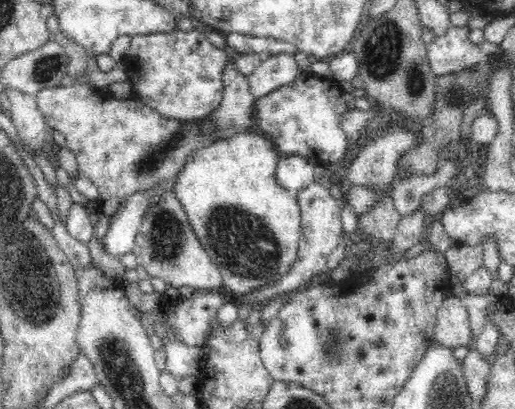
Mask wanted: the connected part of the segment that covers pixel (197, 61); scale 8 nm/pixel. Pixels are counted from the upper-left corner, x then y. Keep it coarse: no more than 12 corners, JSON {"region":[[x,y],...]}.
{"region":[[199,25],[139,34],[130,82],[193,123],[220,106],[228,54]]}

